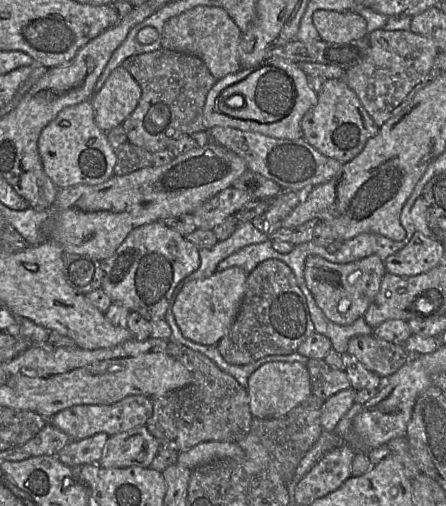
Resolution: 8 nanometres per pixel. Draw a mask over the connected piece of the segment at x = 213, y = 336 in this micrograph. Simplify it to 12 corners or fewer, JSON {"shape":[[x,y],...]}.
{"shape":[[248,274],[190,281],[173,315],[183,336],[217,345],[239,313]]}

